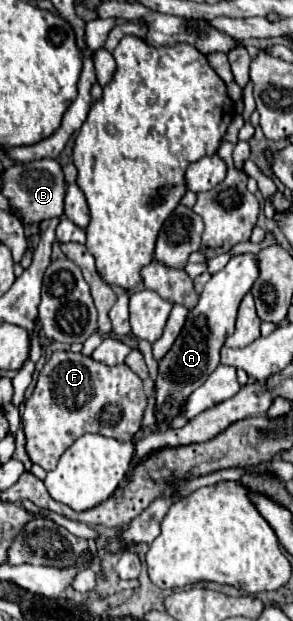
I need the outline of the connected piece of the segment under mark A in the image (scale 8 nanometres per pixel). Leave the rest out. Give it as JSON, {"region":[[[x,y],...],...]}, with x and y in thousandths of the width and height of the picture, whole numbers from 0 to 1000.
{"region":[[[819,409],[785,415],[765,435],[724,441],[710,457],[696,461],[669,496],[642,502],[635,522],[601,544],[594,557],[573,570],[539,583],[539,609],[532,609],[532,654],[526,667],[560,667],[560,676],[532,676],[539,689],[573,689],[601,670],[621,667],[635,654],[635,638],[683,625],[703,615],[703,605],[730,599],[751,586],[751,560],[765,557],[771,544],[799,535],[805,502],[819,483],[853,470],[867,451],[881,448],[874,415],[860,409]]]}

